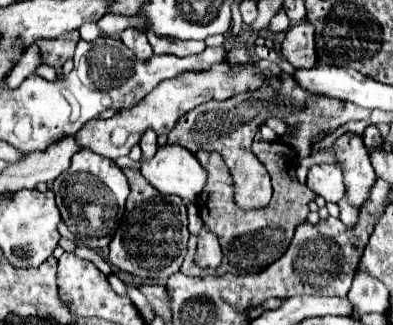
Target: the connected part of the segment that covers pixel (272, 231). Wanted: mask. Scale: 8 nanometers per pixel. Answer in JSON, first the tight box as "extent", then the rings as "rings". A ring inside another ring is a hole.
{"extent":[198,140,316,274],"rings":[[[254,140],[252,152],[260,156],[260,162],[266,166],[266,170],[272,176],[274,182],[274,196],[266,208],[254,210],[254,212],[240,212],[232,200],[232,176],[228,176],[228,168],[224,168],[220,156],[216,152],[198,152],[198,162],[208,172],[208,182],[202,190],[202,198],[198,198],[200,216],[210,228],[222,246],[222,254],[226,258],[226,264],[220,264],[220,274],[234,272],[244,274],[248,272],[262,272],[270,264],[274,264],[290,246],[290,240],[294,236],[294,230],[300,222],[308,216],[308,204],[316,198],[312,190],[302,186],[296,178],[296,166],[298,166],[298,154],[292,146],[284,142],[264,142]]]}

